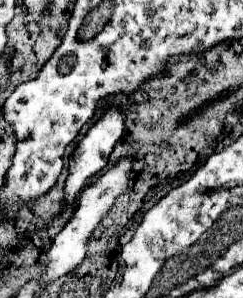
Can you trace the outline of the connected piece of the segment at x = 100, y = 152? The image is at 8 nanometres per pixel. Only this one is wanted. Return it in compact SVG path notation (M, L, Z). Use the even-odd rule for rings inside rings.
M106 107L104 115L90 127L70 157L70 175L66 179L66 201L74 201L88 177L94 177L108 163L116 141L124 133L124 113Z

